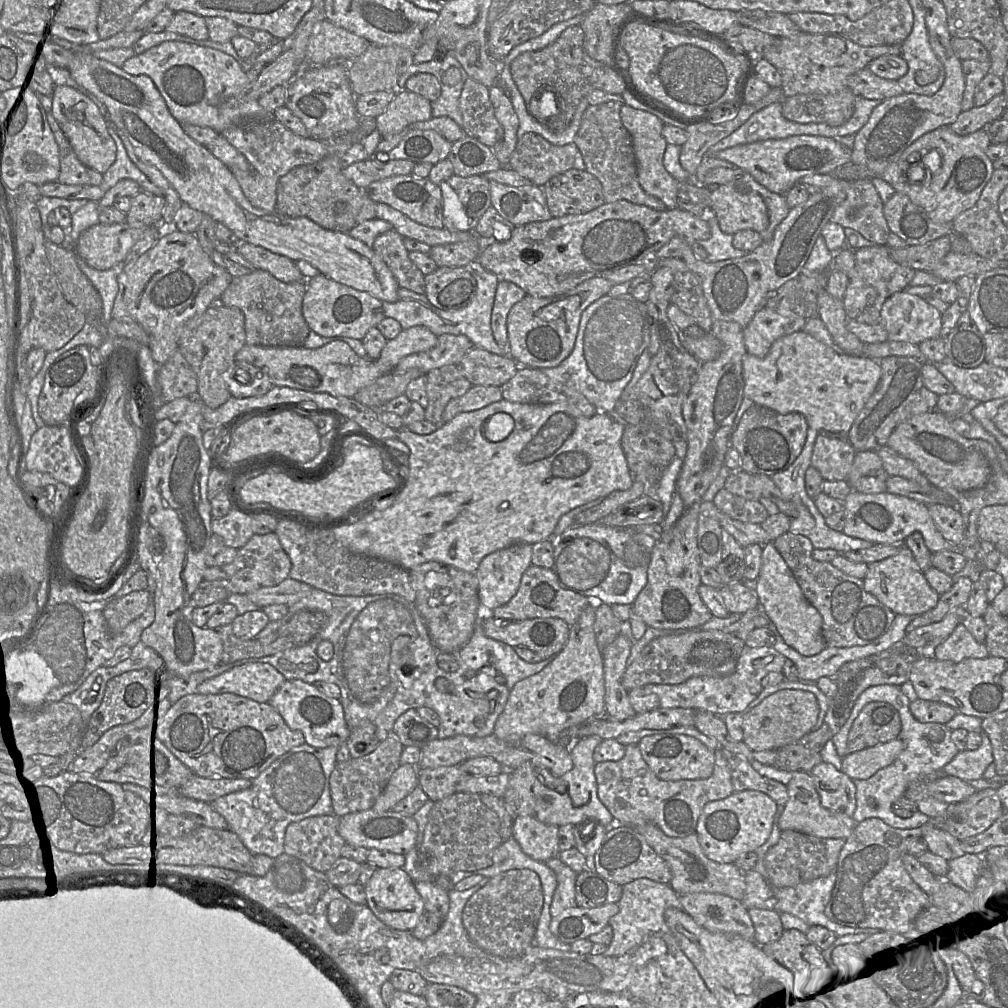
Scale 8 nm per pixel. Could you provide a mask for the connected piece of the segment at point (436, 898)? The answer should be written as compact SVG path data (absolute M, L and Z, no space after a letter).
M438 876L434 881L417 881L415 887L423 899L424 909L444 921L450 906L448 891L453 889L453 884L450 876Z

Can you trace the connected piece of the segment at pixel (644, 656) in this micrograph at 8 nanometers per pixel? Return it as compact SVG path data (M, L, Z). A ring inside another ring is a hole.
M761 608L750 609L735 623L718 630L689 631L679 636L661 636L651 640L638 657L627 666L622 685L627 691L641 688L646 684L675 685L692 677L731 675L746 646L749 634L755 629L754 619Z

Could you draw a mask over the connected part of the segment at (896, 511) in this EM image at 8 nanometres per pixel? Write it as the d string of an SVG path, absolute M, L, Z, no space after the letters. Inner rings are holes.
M852 490L843 501L846 523L842 533L874 544L903 544L905 538L913 532L919 532L931 553L942 550L957 550L956 546L946 540L936 528L928 511L928 505L922 502L883 492L863 494Z

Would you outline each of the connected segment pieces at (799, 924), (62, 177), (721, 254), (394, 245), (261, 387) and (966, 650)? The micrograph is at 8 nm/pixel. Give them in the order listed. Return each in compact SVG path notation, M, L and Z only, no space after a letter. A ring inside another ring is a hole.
M832 872L828 876L820 877L809 882L800 883L793 887L772 887L773 894L777 900L775 911L780 913L780 920L783 929L796 929L805 934L812 926L822 926L833 932L837 938L845 935L888 934L883 932L864 932L862 930L843 927L827 918L824 914L824 910L831 898L831 893L835 885L835 881L836 873Z
M51 112L47 113L50 128L59 148L60 172L57 182L66 185L100 185L103 175L86 167L76 156L68 139Z
M705 208L703 217L711 230L711 235L707 240L698 241L707 251L706 262L714 263L718 261L740 258L747 254L743 250L734 248L733 235L721 231L715 213L710 208Z
M392 229L377 236L372 248L386 263L399 287L425 294L425 275L410 260L403 239Z
M245 361L233 362L223 373L223 379L231 396L235 398L262 396L273 387L273 384L266 373L260 368ZM237 368L248 371L252 377L252 383L250 385L241 386L235 381L234 372Z
M959 623L950 636L932 650L935 659L954 663L967 658L982 659L988 655L985 642L977 642L962 623Z

